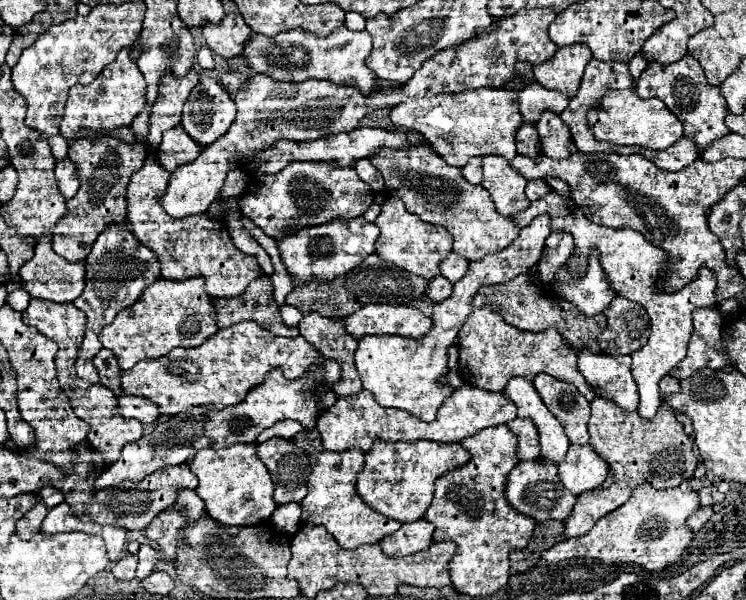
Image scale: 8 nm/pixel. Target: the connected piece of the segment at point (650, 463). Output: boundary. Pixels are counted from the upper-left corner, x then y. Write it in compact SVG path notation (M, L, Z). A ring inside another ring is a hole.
M595 398L591 402L591 420L589 420L589 444L595 448L595 452L607 460L607 464L613 470L615 482L601 490L601 492L583 492L577 496L577 504L567 516L563 536L583 536L593 528L593 524L619 508L623 502L629 500L631 492L635 486L641 482L649 480L657 490L667 490L679 486L683 480L693 476L693 470L697 466L697 458L693 454L693 442L691 438L683 432L683 424L677 420L677 412L662 402L659 406L659 412L655 414L653 420L643 420L639 412L623 412L617 404Z

